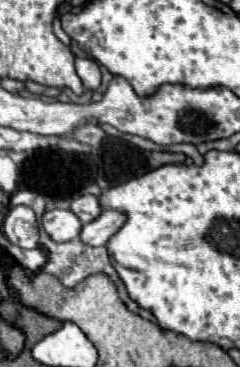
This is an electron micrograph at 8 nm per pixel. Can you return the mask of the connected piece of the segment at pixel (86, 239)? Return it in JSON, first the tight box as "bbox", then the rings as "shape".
{"bbox":[80,211,124,247],"shape":[[[102,211],[100,217],[82,227],[80,241],[90,247],[100,247],[120,229],[120,223],[124,223],[124,215],[118,211]]]}

